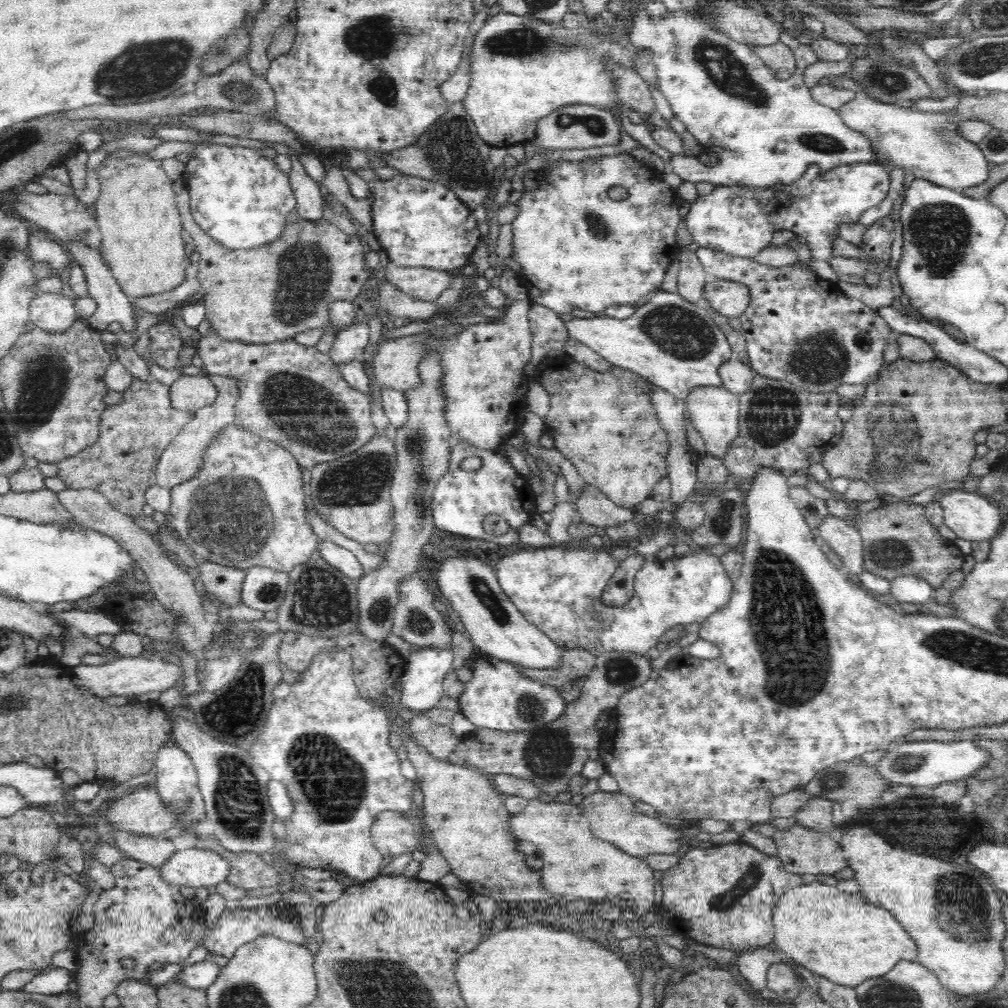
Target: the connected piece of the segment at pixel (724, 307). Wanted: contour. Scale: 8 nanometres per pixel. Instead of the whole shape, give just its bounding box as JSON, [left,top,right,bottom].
[703,279,751,319]

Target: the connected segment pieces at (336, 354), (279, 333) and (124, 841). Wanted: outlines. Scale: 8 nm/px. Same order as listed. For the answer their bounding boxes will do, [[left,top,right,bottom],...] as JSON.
[[328,320,370,366],[173,180,374,345],[113,829,176,868]]

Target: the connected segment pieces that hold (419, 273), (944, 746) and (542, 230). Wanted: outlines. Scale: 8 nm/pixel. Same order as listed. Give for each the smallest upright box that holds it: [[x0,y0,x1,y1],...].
[[385,261,455,302],[875,740,992,786],[509,153,680,314]]

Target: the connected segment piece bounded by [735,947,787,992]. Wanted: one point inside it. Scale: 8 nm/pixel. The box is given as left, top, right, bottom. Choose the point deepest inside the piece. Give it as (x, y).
(753, 964)

